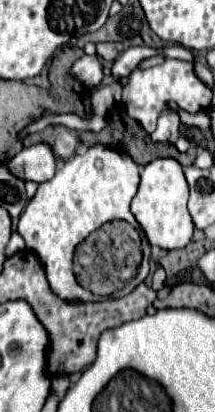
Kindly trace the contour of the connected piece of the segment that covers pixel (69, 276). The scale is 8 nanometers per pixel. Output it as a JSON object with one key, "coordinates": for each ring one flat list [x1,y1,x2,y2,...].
{"coordinates":[[94,145,84,153,64,161,56,175,38,187,36,195,20,215,18,233,24,237,26,247,40,257,48,275,48,283,58,297,70,301,82,299,84,303,102,299,100,295,86,291,74,279,74,251,78,243,90,235,90,231,96,231,110,219,126,219,132,227,140,227,130,213,130,201,138,191,138,183,140,167,130,159,128,153]]}

